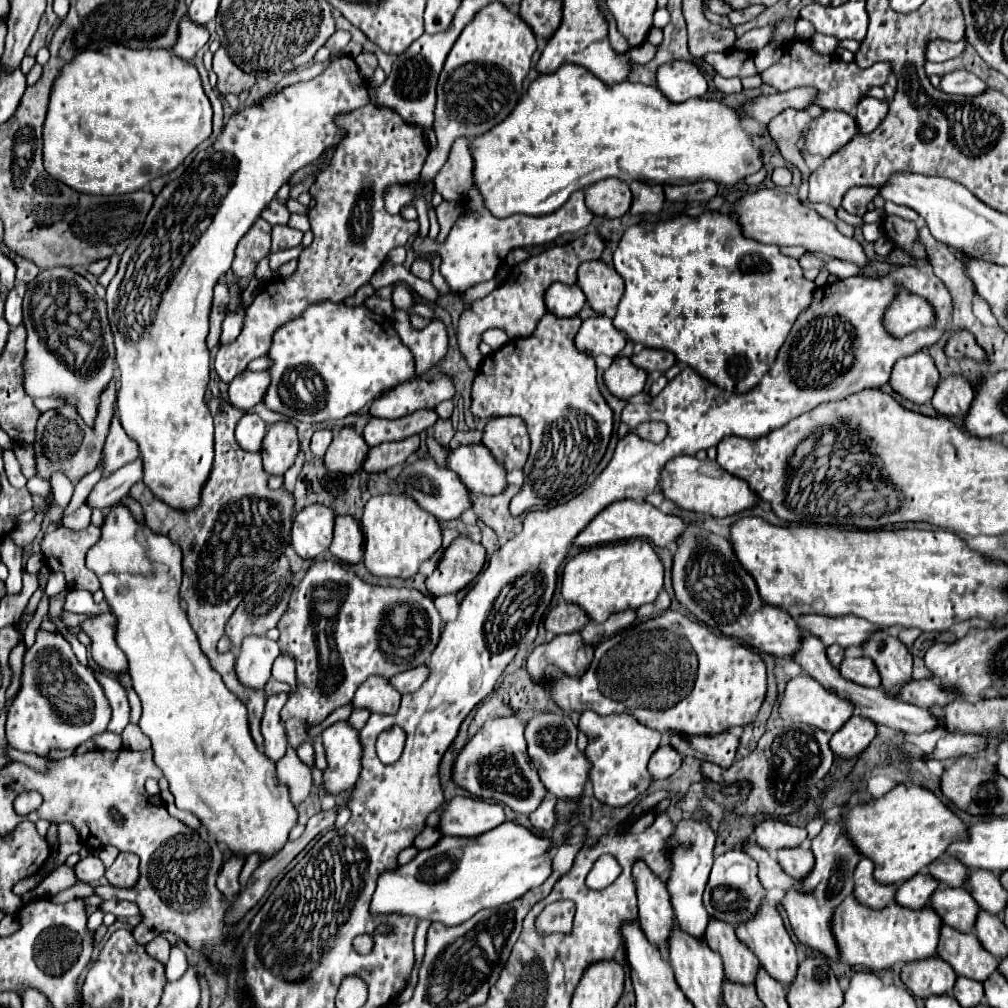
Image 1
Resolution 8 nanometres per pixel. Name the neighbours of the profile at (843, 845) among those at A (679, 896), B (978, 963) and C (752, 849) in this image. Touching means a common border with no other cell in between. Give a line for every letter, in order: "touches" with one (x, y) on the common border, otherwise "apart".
A: apart
B: apart
C: touches (789, 887)

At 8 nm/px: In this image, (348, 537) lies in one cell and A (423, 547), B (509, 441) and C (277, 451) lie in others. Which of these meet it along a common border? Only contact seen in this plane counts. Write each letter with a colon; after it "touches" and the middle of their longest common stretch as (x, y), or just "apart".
A: touches (363, 539)
B: apart
C: apart

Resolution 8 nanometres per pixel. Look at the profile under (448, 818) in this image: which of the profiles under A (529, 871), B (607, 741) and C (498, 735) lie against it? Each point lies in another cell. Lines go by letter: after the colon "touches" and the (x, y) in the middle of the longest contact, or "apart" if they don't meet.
A: touches (474, 835)
B: apart
C: touches (489, 800)

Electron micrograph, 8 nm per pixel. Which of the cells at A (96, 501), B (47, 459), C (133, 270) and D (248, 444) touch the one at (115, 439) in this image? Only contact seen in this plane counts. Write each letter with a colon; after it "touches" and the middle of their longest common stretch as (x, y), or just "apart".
A: touches (121, 467)
B: touches (105, 436)
C: touches (129, 436)
D: apart

